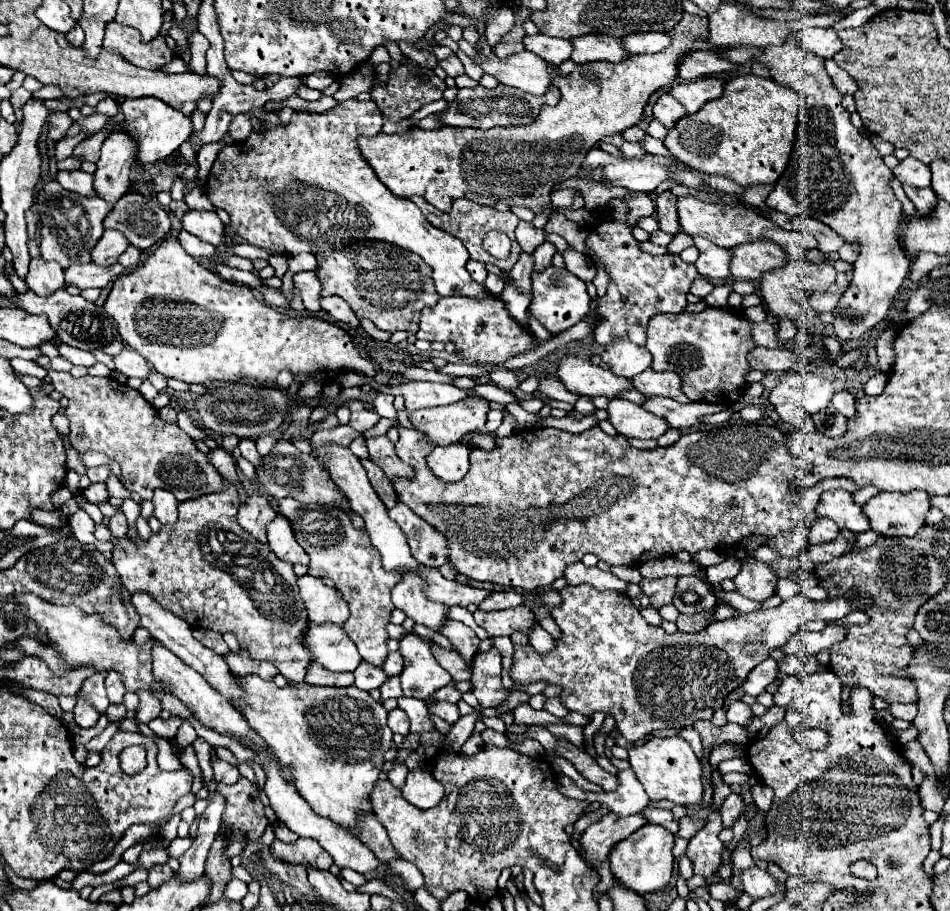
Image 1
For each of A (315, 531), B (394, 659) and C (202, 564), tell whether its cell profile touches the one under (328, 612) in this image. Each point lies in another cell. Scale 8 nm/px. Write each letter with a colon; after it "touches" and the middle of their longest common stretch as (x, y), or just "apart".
A: touches (345, 601)
B: apart
C: touches (301, 598)

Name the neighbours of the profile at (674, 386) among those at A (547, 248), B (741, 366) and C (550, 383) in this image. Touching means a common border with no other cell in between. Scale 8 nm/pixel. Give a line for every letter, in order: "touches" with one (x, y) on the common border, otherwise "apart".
A: apart
B: touches (676, 374)
C: apart

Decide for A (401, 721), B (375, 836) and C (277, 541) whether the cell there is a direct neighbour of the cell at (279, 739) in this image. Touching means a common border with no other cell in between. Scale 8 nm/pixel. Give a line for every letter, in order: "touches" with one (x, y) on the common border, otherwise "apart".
A: touches (388, 725)
B: touches (359, 818)
C: apart

